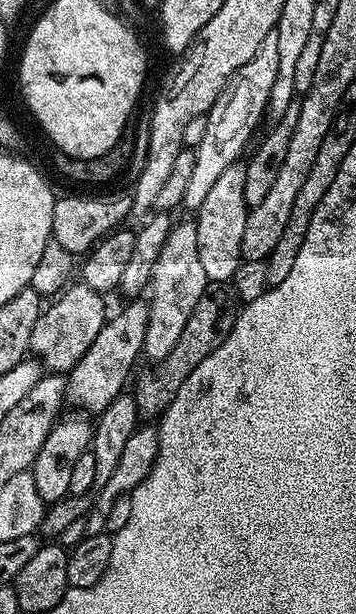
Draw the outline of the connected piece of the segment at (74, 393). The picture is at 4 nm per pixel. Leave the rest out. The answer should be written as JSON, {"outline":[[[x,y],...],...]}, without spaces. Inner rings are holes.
{"outline":[[[129,301],[124,304],[118,315],[110,314],[105,320],[103,329],[99,329],[99,337],[91,341],[91,349],[83,353],[83,357],[68,372],[67,395],[81,407],[92,413],[99,413],[115,401],[115,397],[126,390],[125,382],[134,374],[133,362],[142,358],[145,346],[143,337],[147,333],[149,305],[145,301]]]}

